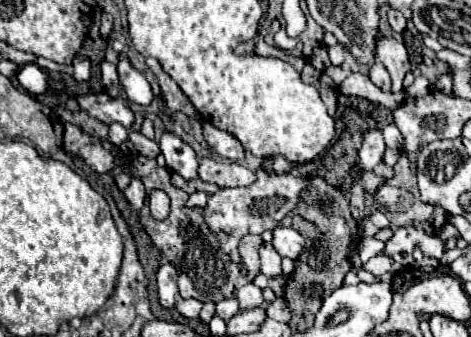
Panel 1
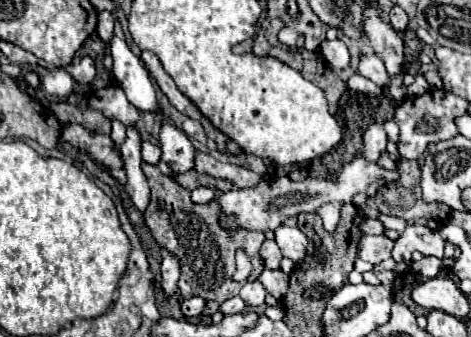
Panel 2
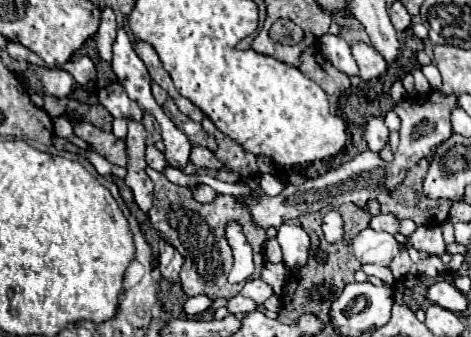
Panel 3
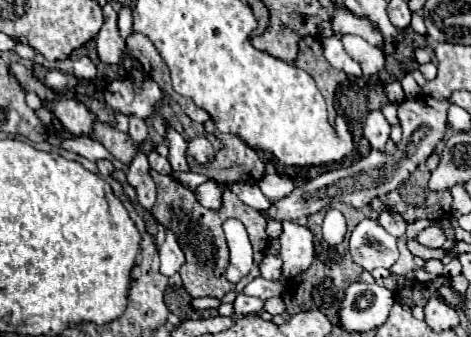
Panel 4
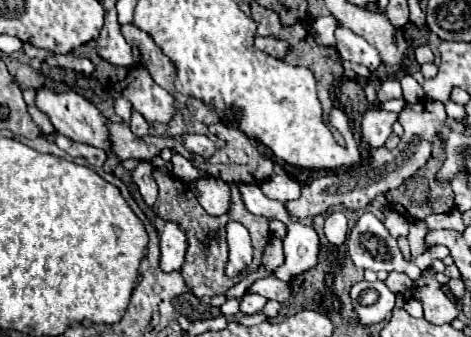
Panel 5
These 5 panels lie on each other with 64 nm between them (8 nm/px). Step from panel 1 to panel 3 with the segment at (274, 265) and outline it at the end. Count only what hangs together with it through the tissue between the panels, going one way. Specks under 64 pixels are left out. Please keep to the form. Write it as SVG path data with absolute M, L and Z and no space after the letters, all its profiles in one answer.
M266 240L264 242L264 258L268 262L282 262L282 250L276 240Z

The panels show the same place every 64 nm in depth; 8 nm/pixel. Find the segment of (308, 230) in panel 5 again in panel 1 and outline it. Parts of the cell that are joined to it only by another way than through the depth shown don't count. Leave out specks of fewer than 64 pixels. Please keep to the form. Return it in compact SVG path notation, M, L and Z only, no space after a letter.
M278 226L278 228L272 230L272 236L274 236L272 246L280 256L296 260L296 256L300 256L300 252L304 250L304 238L294 228Z

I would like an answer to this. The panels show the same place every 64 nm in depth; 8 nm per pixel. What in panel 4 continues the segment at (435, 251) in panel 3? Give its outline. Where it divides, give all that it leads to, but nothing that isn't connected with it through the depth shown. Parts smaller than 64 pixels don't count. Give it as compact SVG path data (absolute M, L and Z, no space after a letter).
M428 226L424 228L416 240L422 244L422 246L428 246L428 248L442 248L442 242L444 242L444 232L438 228L438 226Z

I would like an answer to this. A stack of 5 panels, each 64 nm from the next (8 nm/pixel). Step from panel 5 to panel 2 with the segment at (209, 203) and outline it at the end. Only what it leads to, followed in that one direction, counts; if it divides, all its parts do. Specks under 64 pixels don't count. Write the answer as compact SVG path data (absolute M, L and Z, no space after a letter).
M196 188L196 190L192 190L192 202L194 202L194 204L206 204L206 202L210 202L214 196L216 196L216 192L210 190L210 188Z

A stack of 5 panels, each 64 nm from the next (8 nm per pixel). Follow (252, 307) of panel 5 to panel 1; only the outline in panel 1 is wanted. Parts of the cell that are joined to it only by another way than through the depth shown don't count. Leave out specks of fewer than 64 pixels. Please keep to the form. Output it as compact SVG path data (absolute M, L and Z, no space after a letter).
M222 300L216 304L216 316L220 316L222 320L230 320L238 312L238 308L238 300Z

